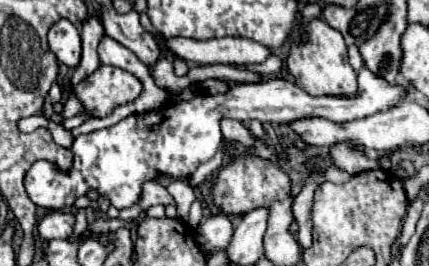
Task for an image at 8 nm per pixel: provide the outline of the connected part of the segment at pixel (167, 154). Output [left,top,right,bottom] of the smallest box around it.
[25,66,407,210]

